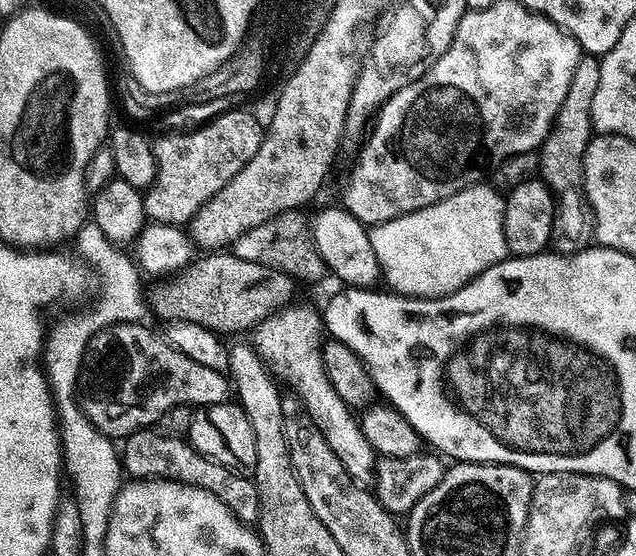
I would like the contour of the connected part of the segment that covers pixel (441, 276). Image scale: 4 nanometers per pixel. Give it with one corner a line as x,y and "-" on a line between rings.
477,183
430,207
371,226
367,234
385,282
388,281
395,292
406,294
410,299
432,300
456,293
482,271
505,260
509,252
504,229
504,198
495,186

